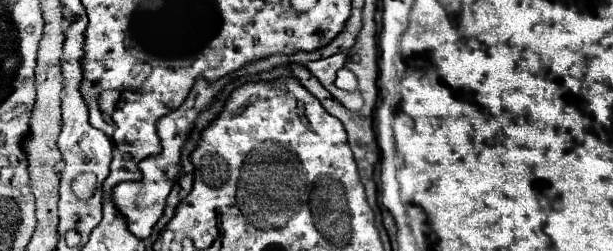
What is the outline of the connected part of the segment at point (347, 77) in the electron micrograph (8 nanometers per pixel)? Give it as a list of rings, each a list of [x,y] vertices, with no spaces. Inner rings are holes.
[[[346,68],[338,70],[338,76],[336,76],[336,82],[334,84],[338,88],[342,88],[342,90],[358,90],[358,82],[356,82],[354,74],[350,70],[346,70]]]

